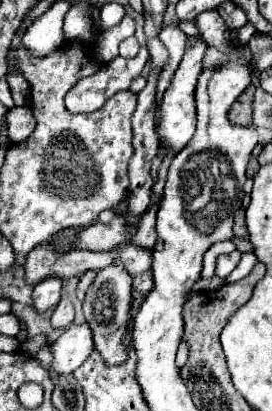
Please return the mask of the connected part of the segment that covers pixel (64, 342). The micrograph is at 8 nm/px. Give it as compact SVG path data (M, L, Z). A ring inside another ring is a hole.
M88 323L82 325L70 325L58 339L56 343L50 345L54 353L54 361L50 371L54 373L72 373L76 367L80 367L90 353L94 351L94 341L92 341L92 329Z

